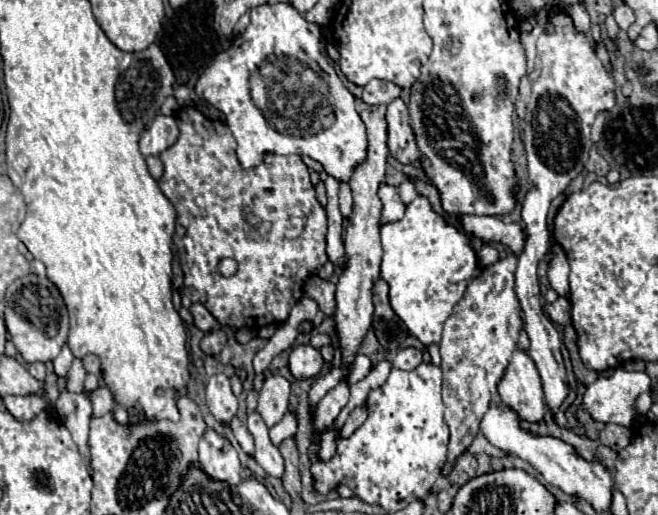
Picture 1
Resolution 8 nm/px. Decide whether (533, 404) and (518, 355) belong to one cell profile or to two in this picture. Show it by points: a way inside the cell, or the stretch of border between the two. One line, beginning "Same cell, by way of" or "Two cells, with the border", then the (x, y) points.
Same cell, by way of (533, 397)

